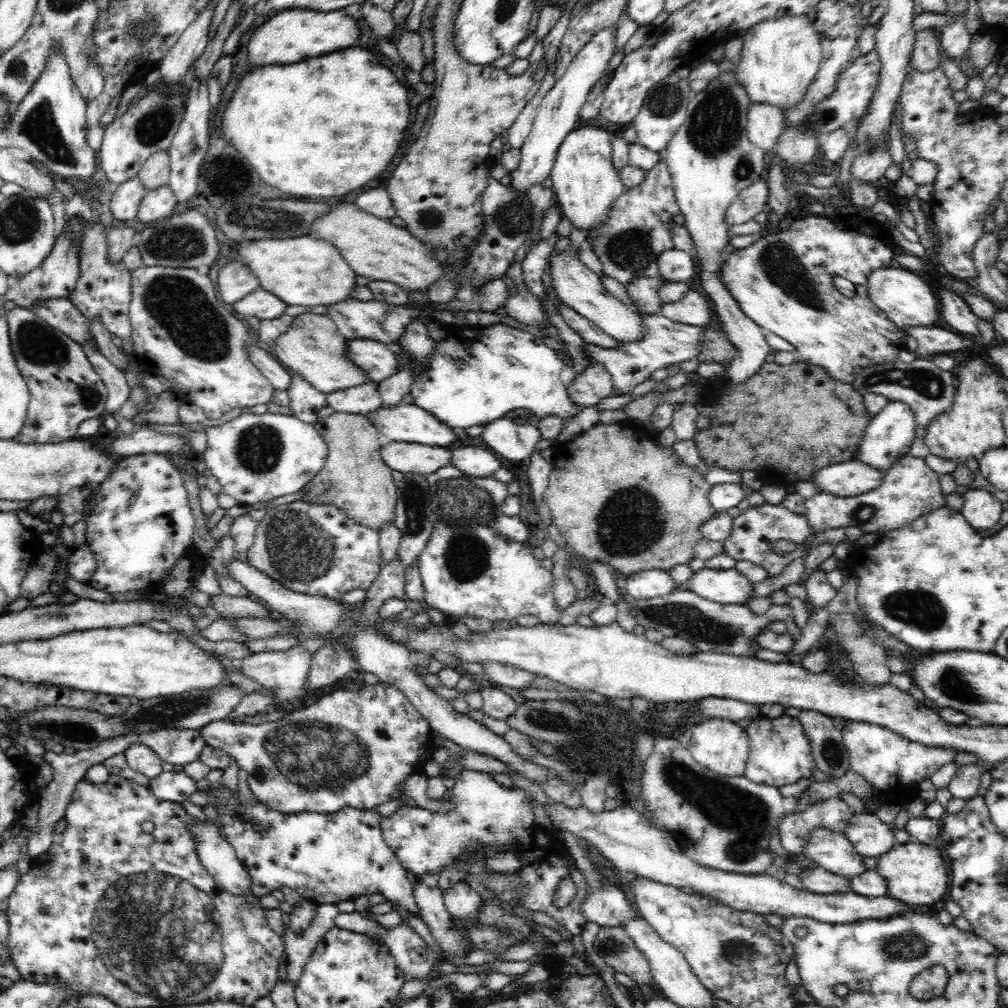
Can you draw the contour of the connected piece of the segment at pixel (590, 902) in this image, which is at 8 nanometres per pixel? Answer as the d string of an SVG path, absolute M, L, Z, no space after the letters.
M606 884L595 894L588 893L582 903L582 912L587 922L600 926L624 926L638 917L633 904L630 904L623 889Z

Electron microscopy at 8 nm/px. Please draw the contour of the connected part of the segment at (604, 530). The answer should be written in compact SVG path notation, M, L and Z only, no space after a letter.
M596 423L590 430L580 433L574 440L567 443L560 443L554 446L555 454L552 460L552 471L548 480L548 488L543 494L543 501L550 509L550 519L556 525L563 538L566 539L566 546L573 549L573 552L580 554L586 559L599 560L615 567L623 578L628 574L640 572L642 570L660 569L663 571L676 566L676 564L686 564L695 553L695 547L702 534L699 527L715 516L715 511L710 507L708 494L711 486L706 478L700 475L698 470L686 467L686 464L679 460L673 448L659 449L656 446L640 446L640 440L626 440L622 434L620 423L604 425Z

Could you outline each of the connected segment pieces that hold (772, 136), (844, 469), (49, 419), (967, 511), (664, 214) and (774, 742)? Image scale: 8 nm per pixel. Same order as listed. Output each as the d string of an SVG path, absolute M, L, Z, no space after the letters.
M748 104L746 133L750 142L765 152L776 153L775 146L783 132L782 111L773 104Z
M853 460L822 468L811 477L810 482L819 492L827 492L835 498L848 498L880 487L883 473Z
M28 308L8 310L7 323L12 357L30 391L24 424L13 439L24 444L64 442L78 436L76 428L82 420L101 419L107 390L82 347Z
M984 489L968 490L964 497L961 514L974 531L988 530L996 526L1004 511L1002 502L994 493Z
M660 159L658 164L645 172L640 184L626 189L610 204L604 222L588 230L588 246L602 262L603 274L623 285L637 278L662 282L658 257L665 250L673 248L670 230L675 225L672 216L679 212L666 161Z
M786 714L777 719L760 716L752 720L745 731L750 742L745 777L750 782L778 788L788 784L792 788L792 793L797 796L798 792L803 790L803 785L814 781L810 768L814 768L815 764L809 741L796 717Z

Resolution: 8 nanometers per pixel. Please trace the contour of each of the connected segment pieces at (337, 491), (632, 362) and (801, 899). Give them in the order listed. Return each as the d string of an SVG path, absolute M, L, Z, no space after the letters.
M335 412L323 419L319 418L313 425L326 443L326 449L328 449L326 463L318 474L298 492L297 501L317 506L334 506L348 519L352 519L357 526L370 528L375 532L382 532L382 528L386 528L386 526L395 526L398 500L397 483L392 478L393 471L384 464L378 453L382 441L376 427L366 419L366 416L340 412Z
M660 312L644 316L642 327L644 327L644 334L640 340L626 342L617 349L606 349L595 344L584 344L584 348L582 348L588 358L596 360L610 373L614 383L613 388L618 391L618 394L628 393L658 368L679 364L696 357L700 352L699 344L707 329L674 322Z
M554 803L549 812L549 818L553 823L552 829L554 831L560 832L559 828L570 830L578 840L585 844L595 846L601 852L602 856L605 856L614 864L620 873L632 872L632 874L636 874L637 876L655 880L660 884L678 887L679 889L682 886L689 886L694 892L711 896L726 906L734 908L734 910L754 912L760 915L778 914L783 918L790 918L790 916L813 918L818 922L834 922L838 924L866 920L866 918L882 920L888 918L888 916L894 916L894 914L906 914L906 912L909 912L908 905L903 905L888 895L868 897L852 891L834 892L834 894L816 894L806 888L796 888L795 886L784 884L784 882L774 875L768 875L767 873L757 875L740 874L739 872L726 872L725 870L718 870L717 868L710 868L709 866L698 864L686 853L680 852L679 850L672 850L668 841L665 839L668 834L662 828L658 828L648 816L628 805L622 807L617 806L611 811L602 811L594 815L590 811L586 811L584 805L581 805L576 810L572 810L564 807L560 803Z

